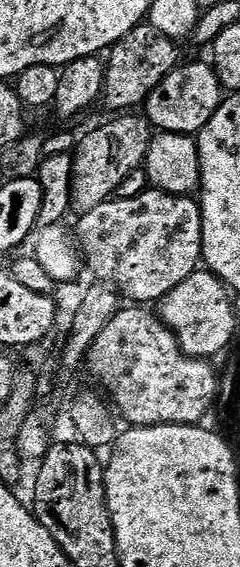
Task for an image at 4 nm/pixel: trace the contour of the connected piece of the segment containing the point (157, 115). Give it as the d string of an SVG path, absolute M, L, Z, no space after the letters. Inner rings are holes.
M206 63L179 65L151 92L144 103L144 114L153 129L160 132L198 134L217 112L224 89L213 67Z

